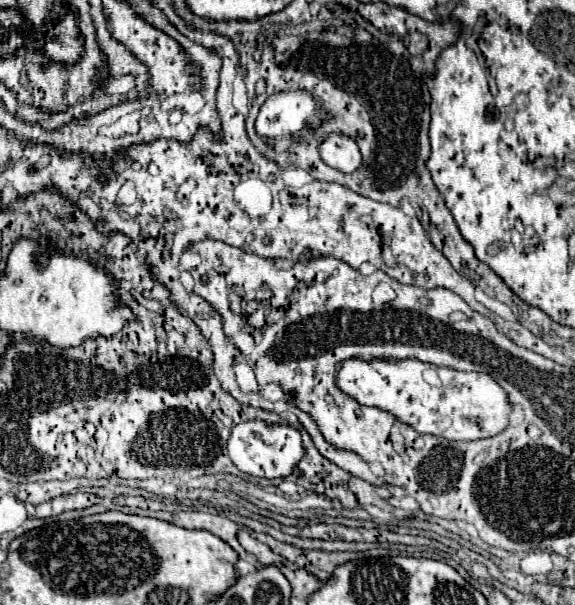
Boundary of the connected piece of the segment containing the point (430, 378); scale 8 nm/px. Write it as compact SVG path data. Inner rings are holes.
M354 356L354 358L342 360L340 366L338 366L338 372L336 372L336 386L362 406L376 406L380 410L386 410L386 412L394 414L400 422L412 426L416 432L440 436L440 438L446 438L446 440L488 438L488 436L504 430L504 426L508 426L510 414L512 414L512 406L508 406L504 390L488 374L458 372L458 370L452 370L452 368L442 368L442 366L420 362L420 360L414 360L414 358L406 358L406 360L394 360L394 358L362 360L362 358Z

